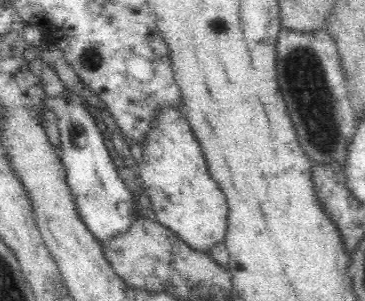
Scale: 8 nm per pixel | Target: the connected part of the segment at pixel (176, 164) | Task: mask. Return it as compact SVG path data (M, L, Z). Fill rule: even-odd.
M174 105L161 107L157 112L154 113L154 119L152 120L150 128L151 130L149 130L147 136L145 136L143 144L140 144L141 148L143 149L143 158L141 158L141 164L139 166L139 175L142 182L141 190L146 193L146 196L150 202L150 206L154 211L154 220L159 221L159 223L167 227L167 229L173 231L179 238L181 238L183 242L187 243L187 245L197 251L206 252L210 246L223 243L228 221L228 202L224 196L224 193L221 191L220 186L211 178L211 175L209 174L207 161L205 161L205 157L203 157L203 151L201 151L201 145L197 143L197 139L195 139L193 131L191 131L191 126L189 125L186 117L183 115L183 111Z

